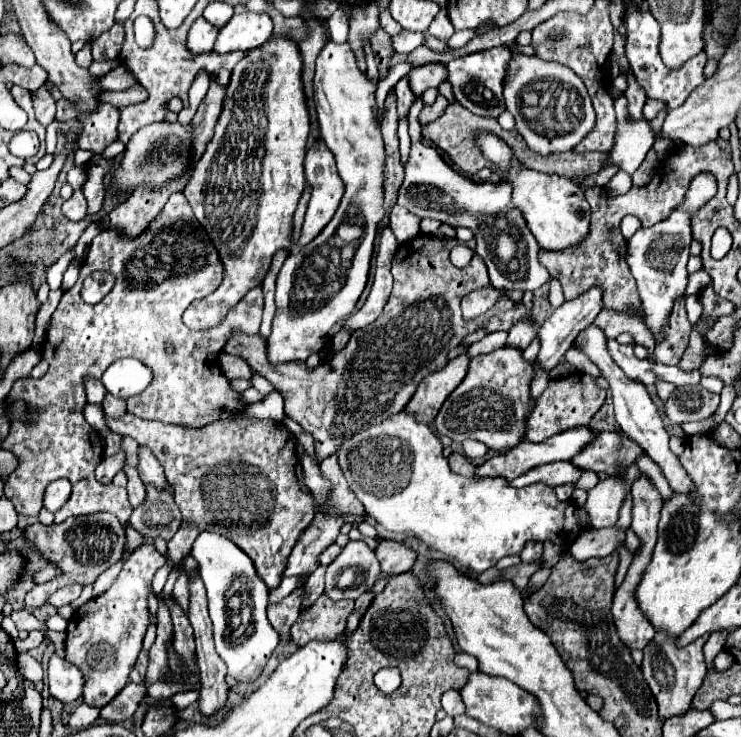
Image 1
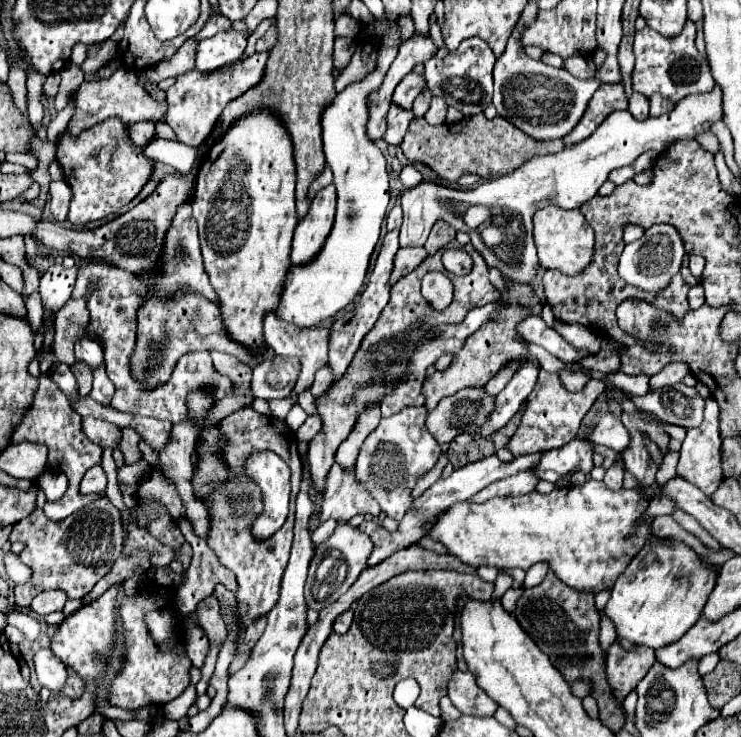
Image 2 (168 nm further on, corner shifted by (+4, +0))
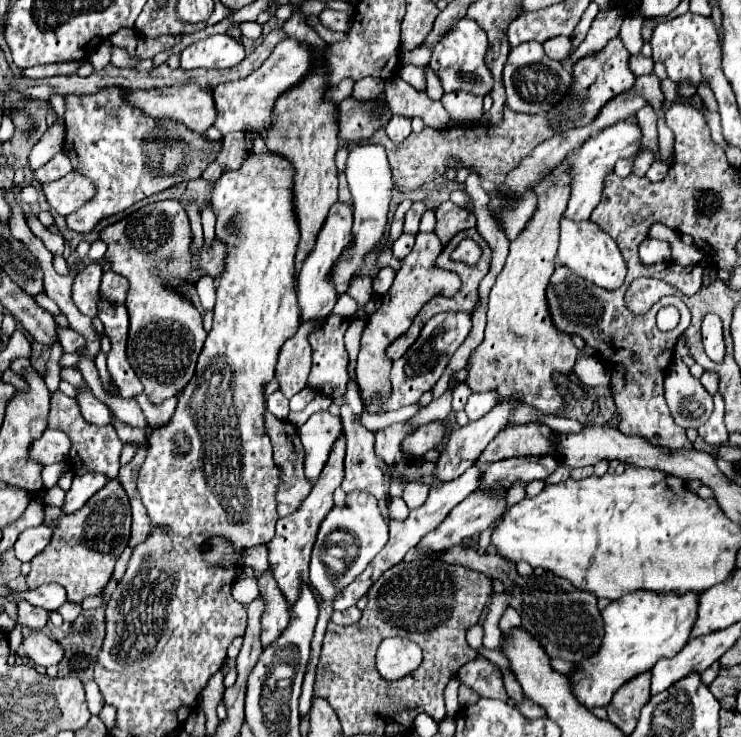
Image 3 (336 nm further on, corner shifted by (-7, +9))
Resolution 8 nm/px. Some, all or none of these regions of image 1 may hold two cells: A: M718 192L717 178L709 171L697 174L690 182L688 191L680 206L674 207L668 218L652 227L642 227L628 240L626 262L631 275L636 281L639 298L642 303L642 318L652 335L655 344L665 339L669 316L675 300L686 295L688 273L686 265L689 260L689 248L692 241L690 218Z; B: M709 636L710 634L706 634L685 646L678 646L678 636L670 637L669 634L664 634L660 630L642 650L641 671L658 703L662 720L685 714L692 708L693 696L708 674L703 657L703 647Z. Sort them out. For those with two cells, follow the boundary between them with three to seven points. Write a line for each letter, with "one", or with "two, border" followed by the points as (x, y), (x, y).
A: one
B: one

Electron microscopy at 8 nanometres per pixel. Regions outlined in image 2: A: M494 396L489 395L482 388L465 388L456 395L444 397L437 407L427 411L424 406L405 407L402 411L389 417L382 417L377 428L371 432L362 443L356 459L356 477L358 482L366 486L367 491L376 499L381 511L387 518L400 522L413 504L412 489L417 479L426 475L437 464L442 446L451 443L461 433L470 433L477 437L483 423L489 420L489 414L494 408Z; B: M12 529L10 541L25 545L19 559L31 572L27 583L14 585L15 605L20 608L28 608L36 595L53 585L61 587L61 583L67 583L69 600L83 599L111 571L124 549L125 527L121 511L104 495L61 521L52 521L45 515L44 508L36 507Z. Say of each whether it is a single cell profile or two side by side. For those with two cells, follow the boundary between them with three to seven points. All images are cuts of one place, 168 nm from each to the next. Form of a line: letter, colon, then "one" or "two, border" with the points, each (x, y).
A: two, border (428, 411), (425, 416), (424, 426), (441, 446)
B: one

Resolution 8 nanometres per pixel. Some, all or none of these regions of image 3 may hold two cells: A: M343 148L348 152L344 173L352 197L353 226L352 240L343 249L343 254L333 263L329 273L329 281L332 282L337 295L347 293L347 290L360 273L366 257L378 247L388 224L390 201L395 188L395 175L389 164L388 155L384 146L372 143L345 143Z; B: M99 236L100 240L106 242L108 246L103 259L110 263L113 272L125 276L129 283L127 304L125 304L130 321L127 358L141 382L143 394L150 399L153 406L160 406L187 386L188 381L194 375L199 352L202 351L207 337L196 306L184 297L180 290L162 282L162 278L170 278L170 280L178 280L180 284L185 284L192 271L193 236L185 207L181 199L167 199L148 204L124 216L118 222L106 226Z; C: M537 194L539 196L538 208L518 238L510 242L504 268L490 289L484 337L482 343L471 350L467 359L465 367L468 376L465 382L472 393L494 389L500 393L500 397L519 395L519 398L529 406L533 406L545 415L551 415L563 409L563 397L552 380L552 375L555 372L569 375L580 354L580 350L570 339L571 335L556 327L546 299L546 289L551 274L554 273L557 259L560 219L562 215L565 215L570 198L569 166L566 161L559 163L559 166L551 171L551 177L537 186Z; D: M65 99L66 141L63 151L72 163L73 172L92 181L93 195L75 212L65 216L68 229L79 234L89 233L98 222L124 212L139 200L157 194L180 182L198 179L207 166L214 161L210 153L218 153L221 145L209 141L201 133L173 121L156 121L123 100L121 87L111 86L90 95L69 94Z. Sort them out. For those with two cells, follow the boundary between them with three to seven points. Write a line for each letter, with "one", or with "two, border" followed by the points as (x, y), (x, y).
A: one
B: one
C: one
D: one

